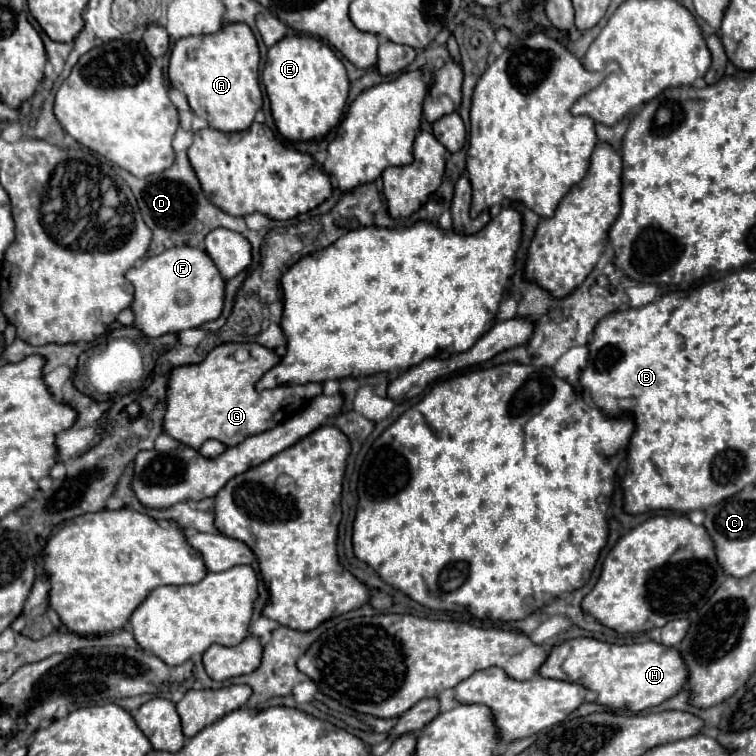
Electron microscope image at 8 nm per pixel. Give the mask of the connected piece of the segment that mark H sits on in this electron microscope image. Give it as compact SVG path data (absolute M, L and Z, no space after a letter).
M595 638L565 640L549 652L537 674L579 684L597 694L595 704L613 710L627 708L631 712L659 706L685 688L685 662L681 662L681 654L677 654L675 648L667 648L651 640L625 646L605 644Z

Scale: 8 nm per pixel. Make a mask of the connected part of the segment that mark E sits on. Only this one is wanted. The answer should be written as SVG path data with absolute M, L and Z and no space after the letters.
M287 36L275 46L269 48L267 64L263 70L263 84L271 104L271 116L275 126L283 138L289 142L311 142L323 140L339 122L349 96L349 78L343 62L335 56L335 52L321 40L313 36Z

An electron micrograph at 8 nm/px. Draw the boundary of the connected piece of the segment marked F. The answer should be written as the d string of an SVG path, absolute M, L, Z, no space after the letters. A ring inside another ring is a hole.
M175 246L157 256L143 260L141 266L135 266L125 272L125 278L133 284L133 304L131 310L135 314L133 326L145 338L157 338L163 334L177 334L189 328L197 328L205 322L219 318L223 310L225 298L225 280L217 274L213 262L201 248L191 246ZM177 290L185 290L189 294L189 302L179 306L175 300Z

